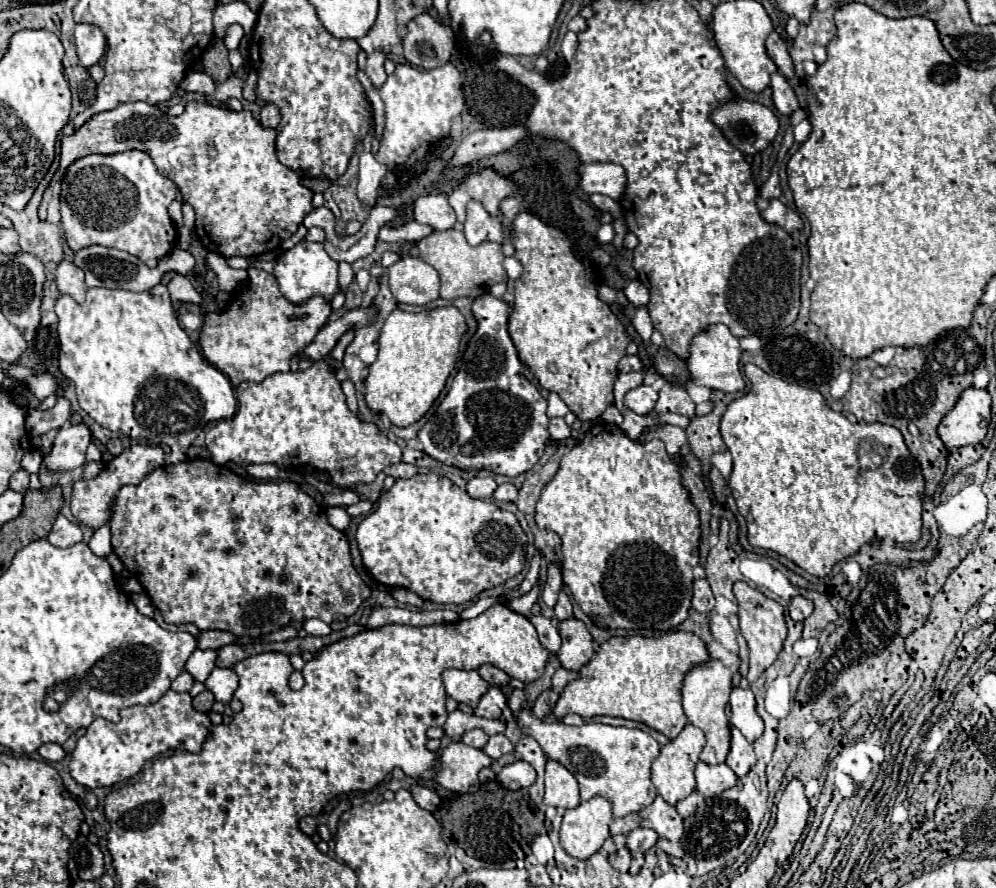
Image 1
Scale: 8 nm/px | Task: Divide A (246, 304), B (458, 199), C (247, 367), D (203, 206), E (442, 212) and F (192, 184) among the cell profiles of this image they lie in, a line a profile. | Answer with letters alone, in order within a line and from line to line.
A C
B
D F
E

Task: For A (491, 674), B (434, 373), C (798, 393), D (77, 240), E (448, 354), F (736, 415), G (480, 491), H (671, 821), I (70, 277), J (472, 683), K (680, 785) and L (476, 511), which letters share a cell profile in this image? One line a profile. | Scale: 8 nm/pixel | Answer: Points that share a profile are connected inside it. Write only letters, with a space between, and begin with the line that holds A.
A
B E
C F
D
G
H
I
J
K
L

